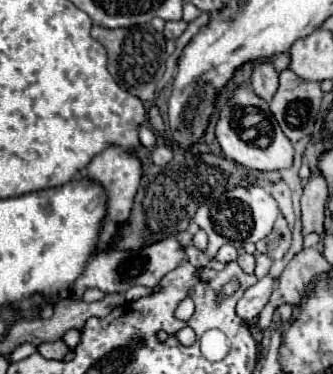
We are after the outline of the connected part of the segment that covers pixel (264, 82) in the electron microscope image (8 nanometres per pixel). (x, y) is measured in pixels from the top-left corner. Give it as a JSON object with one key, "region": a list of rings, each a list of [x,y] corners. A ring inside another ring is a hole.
{"region":[[[258,64],[252,72],[252,92],[258,94],[262,100],[270,102],[278,88],[278,74],[274,72],[272,64]]]}

